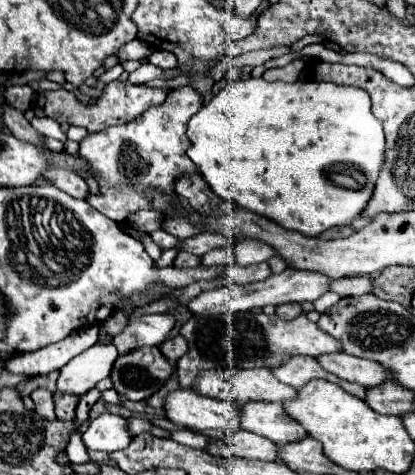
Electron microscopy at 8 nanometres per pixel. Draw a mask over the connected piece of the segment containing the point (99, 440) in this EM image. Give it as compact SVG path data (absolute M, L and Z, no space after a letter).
M104 412L90 422L82 440L90 450L116 452L126 448L132 442L132 436L128 432L128 422L122 416Z

